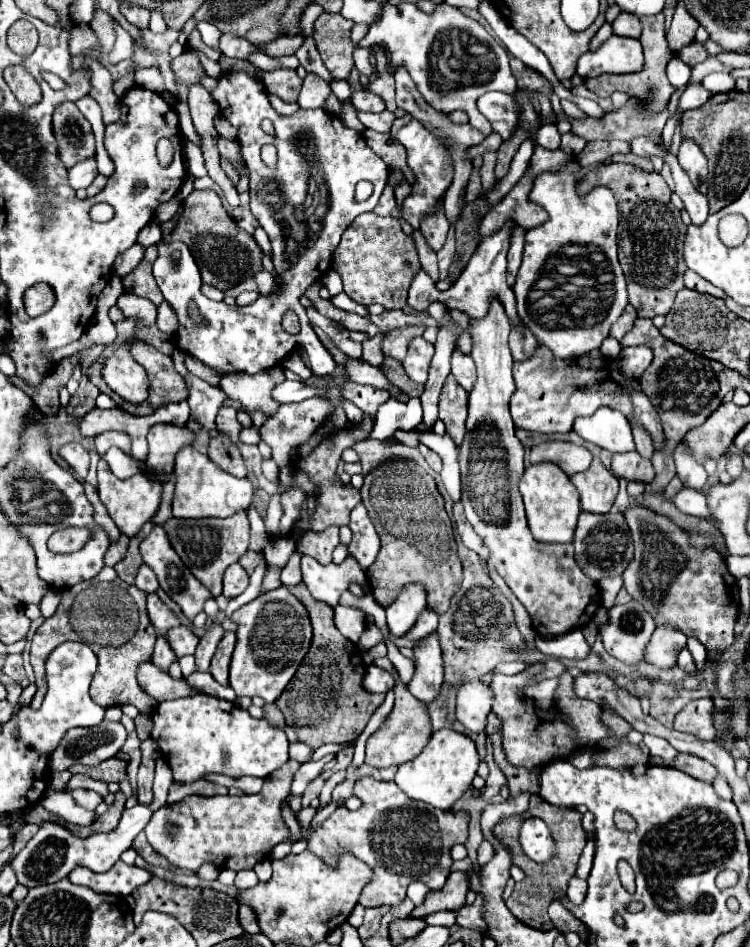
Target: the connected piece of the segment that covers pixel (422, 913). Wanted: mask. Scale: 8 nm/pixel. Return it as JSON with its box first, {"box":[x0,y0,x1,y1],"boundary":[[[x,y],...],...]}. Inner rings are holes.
{"box":[409,872,469,918],"boundary":[[[451,872],[441,890],[429,890],[425,902],[415,906],[409,918],[425,918],[439,910],[459,910],[465,906],[465,894],[469,892],[469,878],[465,872]]]}

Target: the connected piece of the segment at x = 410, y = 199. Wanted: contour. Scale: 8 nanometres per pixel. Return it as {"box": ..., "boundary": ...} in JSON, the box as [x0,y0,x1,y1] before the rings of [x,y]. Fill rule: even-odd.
{"box":[397,120,453,230],"boundary":[[[411,120],[409,124],[405,124],[397,132],[397,140],[405,146],[405,150],[407,150],[407,164],[413,170],[413,176],[415,176],[415,182],[411,184],[411,194],[403,200],[401,218],[407,220],[413,230],[419,230],[421,218],[425,214],[429,214],[437,206],[437,202],[443,198],[443,194],[451,186],[453,162],[451,162],[451,156],[445,150],[445,146],[441,146],[441,142],[437,142],[437,138],[433,138],[433,134],[429,134],[423,128],[423,124],[417,122],[417,120]]]}

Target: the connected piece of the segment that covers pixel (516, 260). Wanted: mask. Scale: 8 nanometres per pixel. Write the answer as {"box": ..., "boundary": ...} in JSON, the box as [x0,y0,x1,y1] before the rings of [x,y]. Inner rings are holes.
{"box":[507,226,525,286],"boundary":[[[517,226],[511,236],[511,248],[507,254],[507,284],[513,286],[517,270],[519,270],[520,259],[523,256],[523,242],[525,242],[525,230]]]}

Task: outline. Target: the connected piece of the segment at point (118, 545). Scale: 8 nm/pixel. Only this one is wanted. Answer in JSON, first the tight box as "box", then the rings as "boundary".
{"box":[105,534,129,566],"boundary":[[[121,534],[119,540],[117,540],[115,544],[111,544],[111,548],[107,550],[107,554],[105,554],[105,564],[107,564],[107,566],[115,566],[115,564],[119,562],[119,558],[125,556],[127,546],[129,546],[129,536],[123,536],[123,534]]]}

